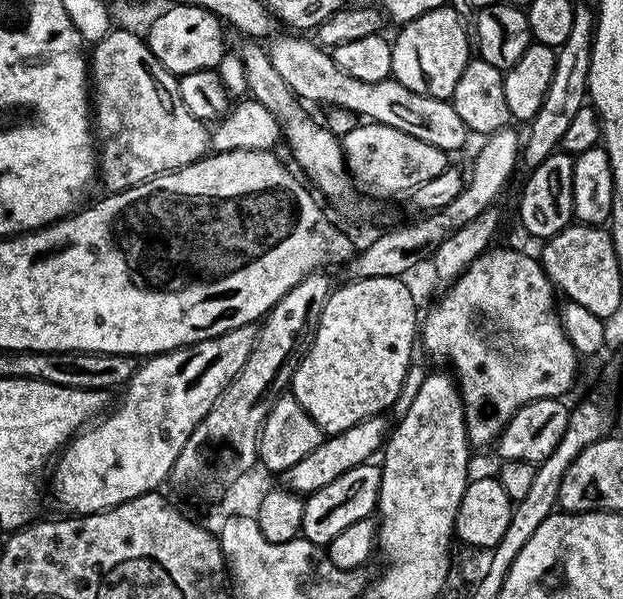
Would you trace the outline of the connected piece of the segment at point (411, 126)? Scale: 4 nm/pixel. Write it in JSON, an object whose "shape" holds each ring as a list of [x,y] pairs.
{"shape":[[[290,32],[281,33],[270,38],[266,46],[267,57],[273,63],[273,71],[277,71],[277,75],[281,75],[285,83],[289,83],[296,98],[304,102],[320,101],[323,105],[348,109],[359,116],[356,118],[385,127],[397,127],[397,131],[405,131],[405,135],[414,135],[416,139],[433,143],[433,147],[444,151],[461,148],[469,138],[469,131],[465,123],[461,123],[461,117],[457,115],[450,100],[409,91],[409,87],[394,79],[375,83],[353,79],[353,75],[345,75],[345,71],[341,71],[341,67],[337,67],[337,63],[331,58],[330,52],[314,40],[306,41],[303,38],[306,36],[292,35]]]}

